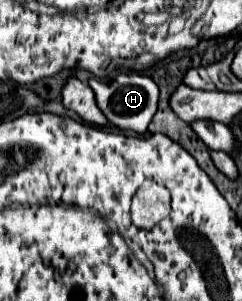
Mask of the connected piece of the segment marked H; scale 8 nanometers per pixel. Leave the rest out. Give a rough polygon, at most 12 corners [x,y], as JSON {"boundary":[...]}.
{"boundary":[[130,73],[90,79],[98,107],[120,129],[144,133],[160,89]]}

